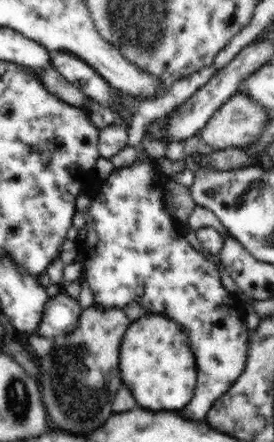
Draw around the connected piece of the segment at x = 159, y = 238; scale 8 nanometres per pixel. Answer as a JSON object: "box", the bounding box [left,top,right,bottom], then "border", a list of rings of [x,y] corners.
{"box":[82,145,250,419],"border":[[[143,145],[137,147],[138,159],[132,163],[132,165],[126,165],[126,167],[115,168],[110,177],[107,177],[100,184],[100,191],[98,195],[92,198],[91,207],[84,213],[86,220],[86,237],[84,245],[87,248],[87,263],[83,266],[82,278],[86,279],[86,283],[92,289],[94,294],[95,305],[105,307],[106,309],[112,309],[112,307],[119,307],[123,309],[126,305],[130,305],[132,301],[135,301],[138,305],[141,305],[149,313],[157,313],[164,317],[170,318],[172,321],[179,323],[183,330],[189,335],[190,349],[195,357],[195,364],[197,365],[197,382],[194,387],[194,397],[192,401],[178,410],[184,417],[188,419],[204,419],[206,413],[210,411],[212,404],[221,398],[230,389],[231,385],[234,385],[234,381],[242,375],[242,369],[246,367],[246,357],[248,357],[248,343],[250,341],[250,329],[244,324],[244,317],[236,317],[236,311],[232,313],[232,307],[237,304],[237,298],[230,291],[226,291],[224,285],[222,285],[222,277],[216,263],[207,259],[202,252],[193,248],[191,243],[185,238],[185,230],[182,225],[178,223],[167,211],[165,206],[165,183],[167,181],[166,176],[161,171],[158,171],[153,167],[153,161],[150,156],[143,149]]]}

